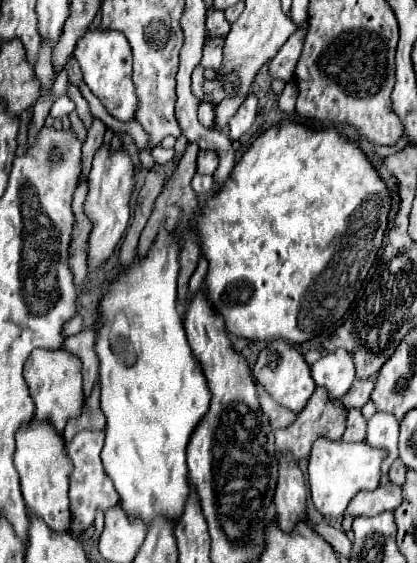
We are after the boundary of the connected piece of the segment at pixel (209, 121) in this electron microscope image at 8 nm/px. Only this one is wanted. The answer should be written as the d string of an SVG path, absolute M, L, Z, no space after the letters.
M200 102L200 108L198 108L198 120L202 122L202 126L210 128L214 126L214 106L210 102Z

